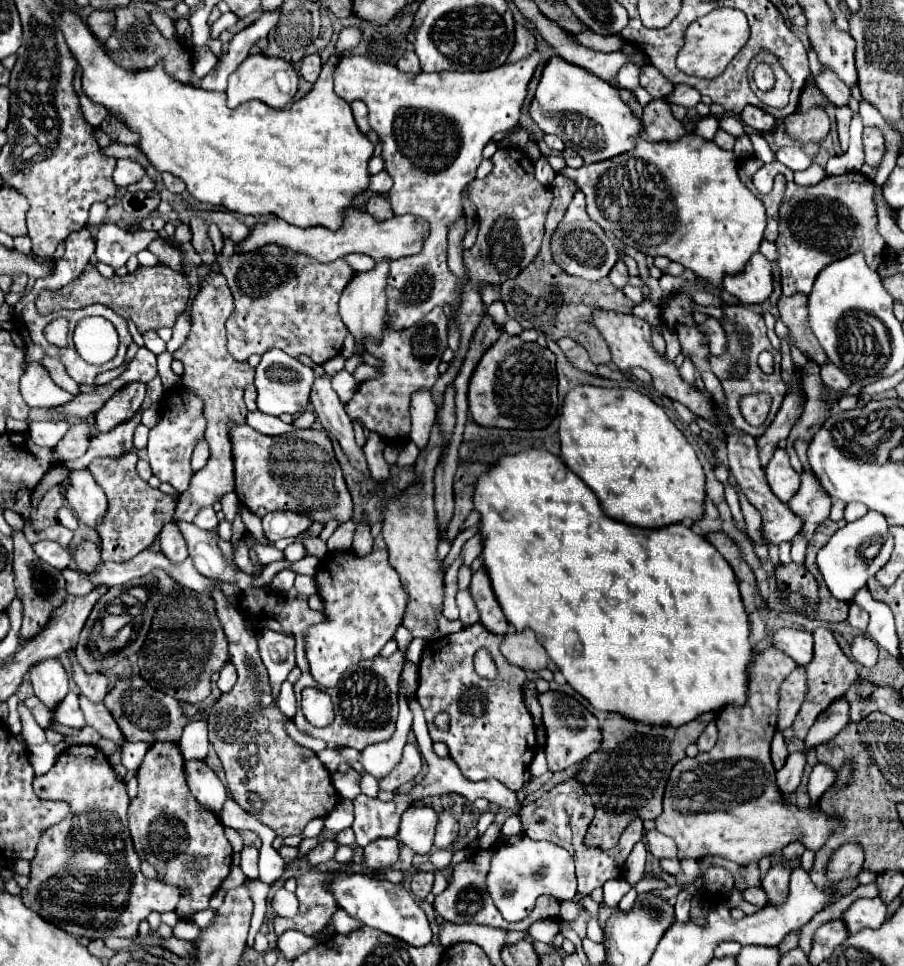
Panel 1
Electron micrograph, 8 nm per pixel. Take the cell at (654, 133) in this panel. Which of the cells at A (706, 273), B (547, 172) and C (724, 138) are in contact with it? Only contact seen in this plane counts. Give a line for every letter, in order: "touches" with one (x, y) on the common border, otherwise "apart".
A: touches (662, 140)
B: apart
C: apart

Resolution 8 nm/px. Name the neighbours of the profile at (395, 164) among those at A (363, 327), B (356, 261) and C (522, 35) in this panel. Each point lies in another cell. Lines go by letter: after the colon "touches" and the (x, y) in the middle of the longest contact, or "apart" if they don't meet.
A: touches (385, 292)
B: apart
C: touches (520, 60)

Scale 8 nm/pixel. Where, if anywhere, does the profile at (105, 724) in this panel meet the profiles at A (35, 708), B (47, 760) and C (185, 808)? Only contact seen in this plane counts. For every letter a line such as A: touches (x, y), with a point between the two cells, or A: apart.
A: apart
B: apart
C: apart

